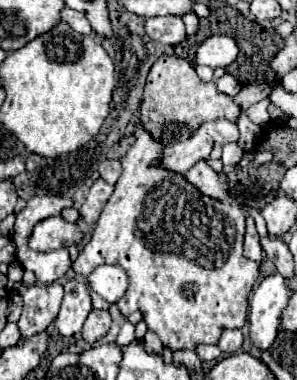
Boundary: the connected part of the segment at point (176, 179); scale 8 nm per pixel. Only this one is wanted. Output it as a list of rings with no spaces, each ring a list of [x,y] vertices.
[[[140,119],[136,121],[134,137],[134,145],[122,157],[122,177],[96,221],[90,243],[72,263],[72,269],[78,275],[90,275],[98,265],[118,263],[130,277],[130,287],[118,305],[120,313],[126,317],[134,311],[142,311],[148,329],[154,331],[172,353],[196,349],[202,343],[218,345],[224,329],[242,329],[246,323],[248,293],[260,277],[260,265],[242,255],[244,211],[238,203],[216,201],[202,195],[184,175],[164,169],[160,165],[164,145],[140,125]]]

